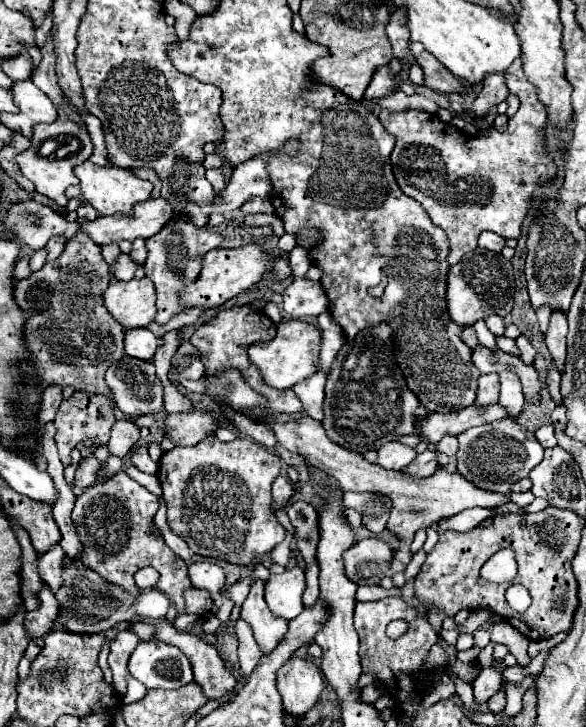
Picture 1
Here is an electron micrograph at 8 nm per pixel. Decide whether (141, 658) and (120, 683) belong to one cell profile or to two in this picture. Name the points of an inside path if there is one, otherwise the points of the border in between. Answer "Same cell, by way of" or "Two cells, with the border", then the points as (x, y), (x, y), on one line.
Two cells, with the border (130, 675), (130, 672), (128, 671), (128, 663), (130, 657), (132, 656), (132, 653), (134, 652), (134, 649), (136, 649), (138, 643), (141, 640)

